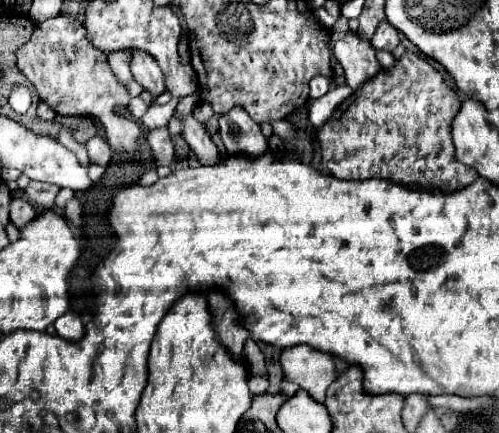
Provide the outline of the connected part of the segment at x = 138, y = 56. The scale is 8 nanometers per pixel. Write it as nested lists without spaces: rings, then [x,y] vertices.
[[[130,49],[132,53],[132,61],[130,61],[130,71],[136,83],[142,85],[142,89],[150,91],[154,97],[166,91],[164,85],[164,75],[160,65],[156,63],[156,59],[140,49]]]

